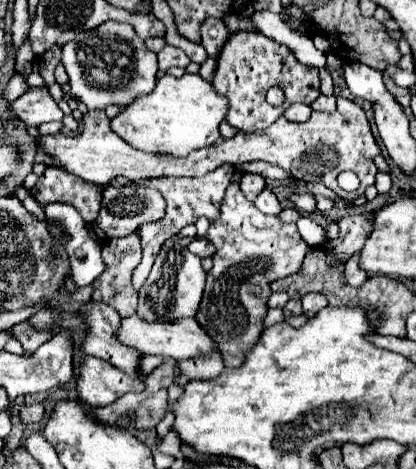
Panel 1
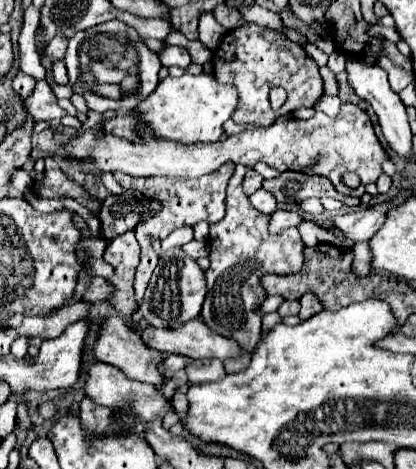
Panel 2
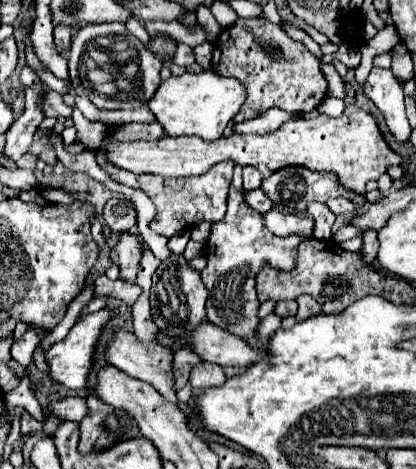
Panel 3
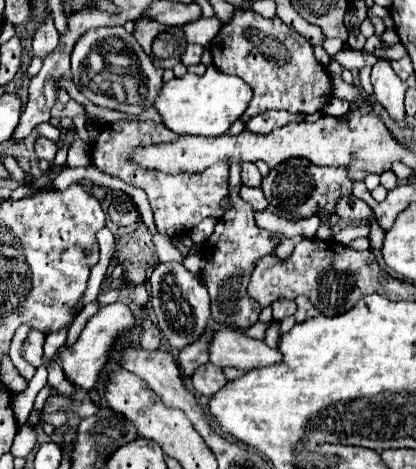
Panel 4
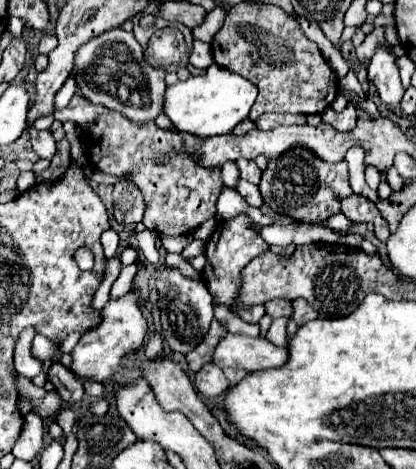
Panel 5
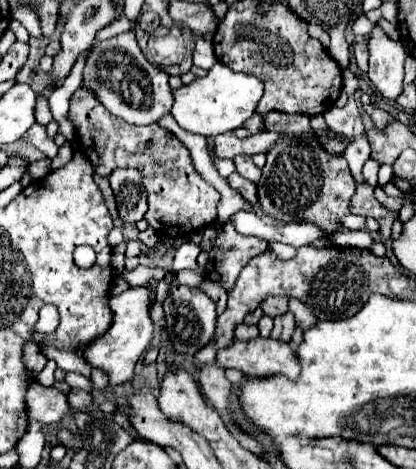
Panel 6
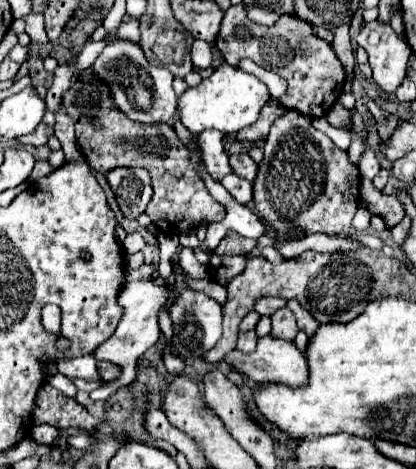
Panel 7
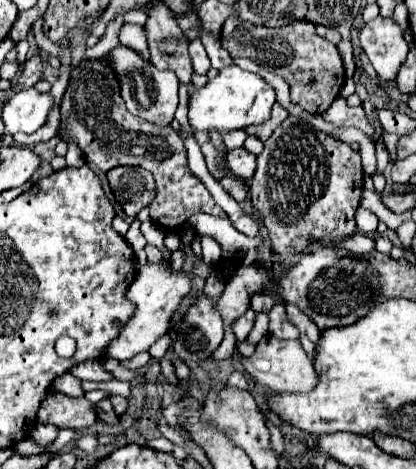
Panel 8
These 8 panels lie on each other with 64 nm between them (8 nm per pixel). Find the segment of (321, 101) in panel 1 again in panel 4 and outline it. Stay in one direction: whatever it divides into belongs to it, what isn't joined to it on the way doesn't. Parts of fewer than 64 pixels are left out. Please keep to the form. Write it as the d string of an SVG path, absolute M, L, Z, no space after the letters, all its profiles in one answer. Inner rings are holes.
M330 98L330 102L322 108L322 114L328 114L328 116L334 116L334 118L340 118L348 112L348 102L340 100L340 98Z

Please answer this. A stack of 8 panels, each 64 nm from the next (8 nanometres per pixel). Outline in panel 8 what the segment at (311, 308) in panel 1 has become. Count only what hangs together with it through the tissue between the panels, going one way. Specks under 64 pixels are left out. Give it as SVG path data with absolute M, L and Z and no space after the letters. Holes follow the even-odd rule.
M286 304L286 312L288 312L288 318L298 326L298 330L302 334L306 334L310 340L318 342L320 330L316 328L316 324L312 324L312 320L308 316L304 316L304 312L300 312L300 308L296 308L294 304Z

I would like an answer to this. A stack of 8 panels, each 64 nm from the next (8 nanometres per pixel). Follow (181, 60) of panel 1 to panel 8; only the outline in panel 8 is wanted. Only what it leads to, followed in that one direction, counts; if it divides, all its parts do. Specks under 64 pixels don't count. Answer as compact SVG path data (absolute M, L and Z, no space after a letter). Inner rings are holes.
M192 40L190 42L190 58L192 58L192 64L194 64L194 72L198 74L206 74L208 68L210 68L210 58L202 46L200 40Z

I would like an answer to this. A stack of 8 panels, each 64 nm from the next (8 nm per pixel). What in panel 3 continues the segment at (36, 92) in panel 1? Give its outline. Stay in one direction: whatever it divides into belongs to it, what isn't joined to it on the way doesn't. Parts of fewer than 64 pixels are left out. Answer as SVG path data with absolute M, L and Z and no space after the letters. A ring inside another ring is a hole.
M48 90L44 92L44 98L40 102L40 110L44 112L46 118L58 118L58 116L64 116L68 118L72 114L72 108L68 108L64 102L62 102L62 96L54 90Z

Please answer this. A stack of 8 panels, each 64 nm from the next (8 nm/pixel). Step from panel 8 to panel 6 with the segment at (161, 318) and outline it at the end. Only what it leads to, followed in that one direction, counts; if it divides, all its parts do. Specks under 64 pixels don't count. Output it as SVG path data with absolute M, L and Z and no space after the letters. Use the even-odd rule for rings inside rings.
M128 288L126 292L112 296L108 304L112 308L112 328L108 328L104 336L98 336L96 340L92 340L92 344L88 344L88 348L80 352L82 358L92 368L100 368L108 374L110 386L106 388L106 392L110 392L112 386L124 384L132 378L134 364L138 362L138 358L146 352L146 348L152 342L154 332L152 332L152 318L148 314L150 304L152 304L152 296L146 288Z

